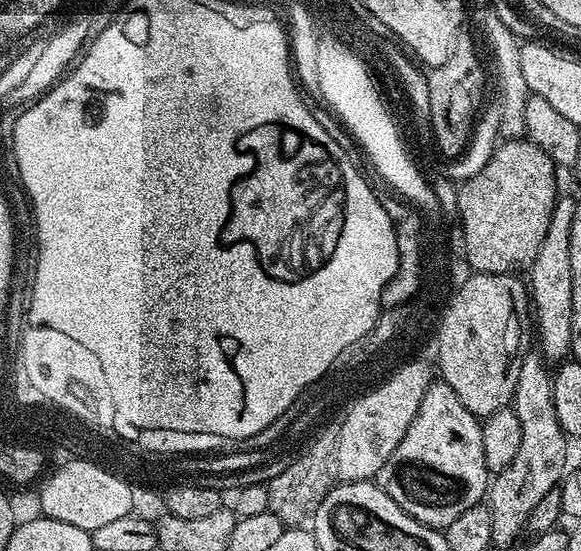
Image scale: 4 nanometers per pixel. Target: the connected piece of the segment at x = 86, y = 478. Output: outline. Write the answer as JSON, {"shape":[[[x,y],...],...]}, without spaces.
{"shape":[[[74,463],[66,468],[55,467],[52,475],[42,480],[43,488],[39,491],[39,507],[48,519],[66,521],[68,525],[77,525],[77,529],[92,531],[100,525],[106,525],[120,517],[132,514],[137,503],[137,497],[128,495],[127,487],[119,483],[119,480],[111,479],[110,475],[104,475],[99,468],[87,466],[86,463]]]}

